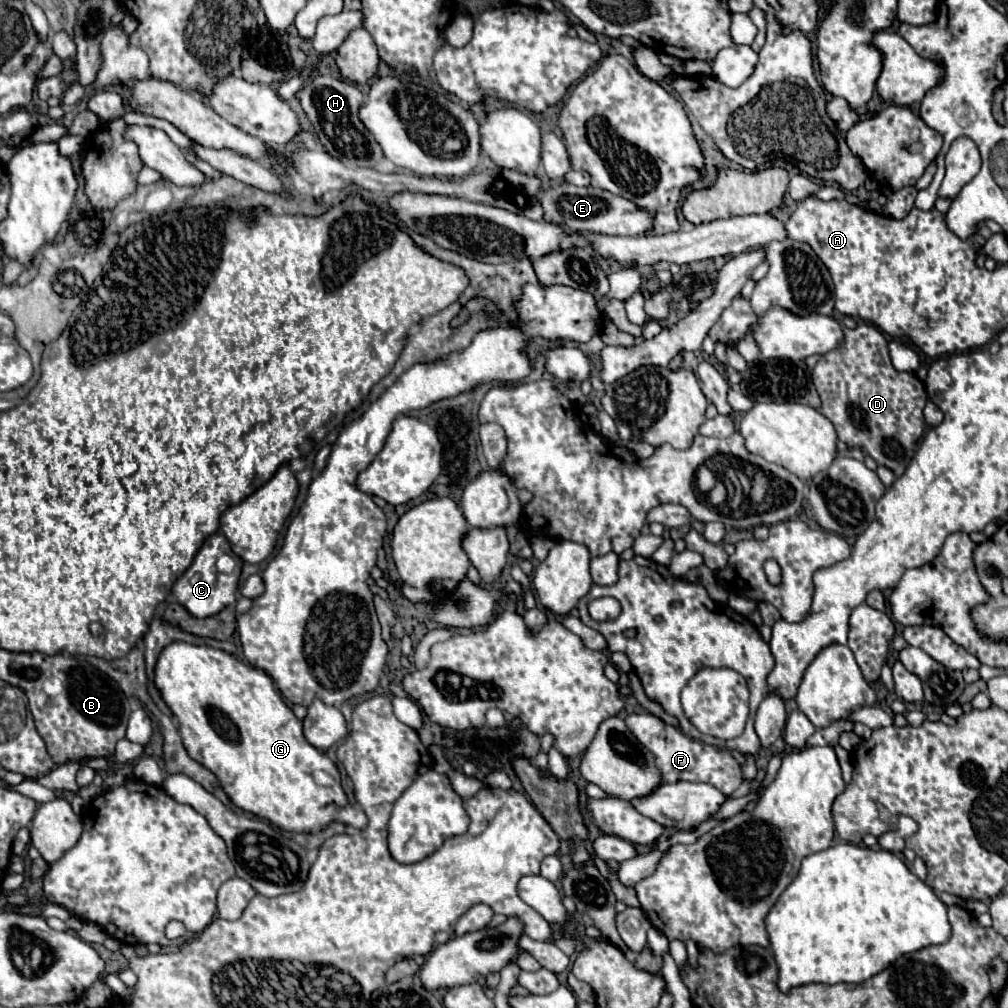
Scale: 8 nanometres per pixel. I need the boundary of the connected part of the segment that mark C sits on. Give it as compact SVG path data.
M213 533L209 535L201 549L197 551L193 563L189 565L189 569L177 579L177 583L173 585L173 595L179 599L179 603L193 613L193 617L209 617L213 613L219 613L221 609L225 609L227 605L235 603L235 593L237 593L237 585L239 585L239 573L241 573L241 565L237 565L237 569L231 575L223 575L217 571L215 561L219 555L231 555L235 557L235 553L231 551L231 545L227 541L227 537L223 533Z

